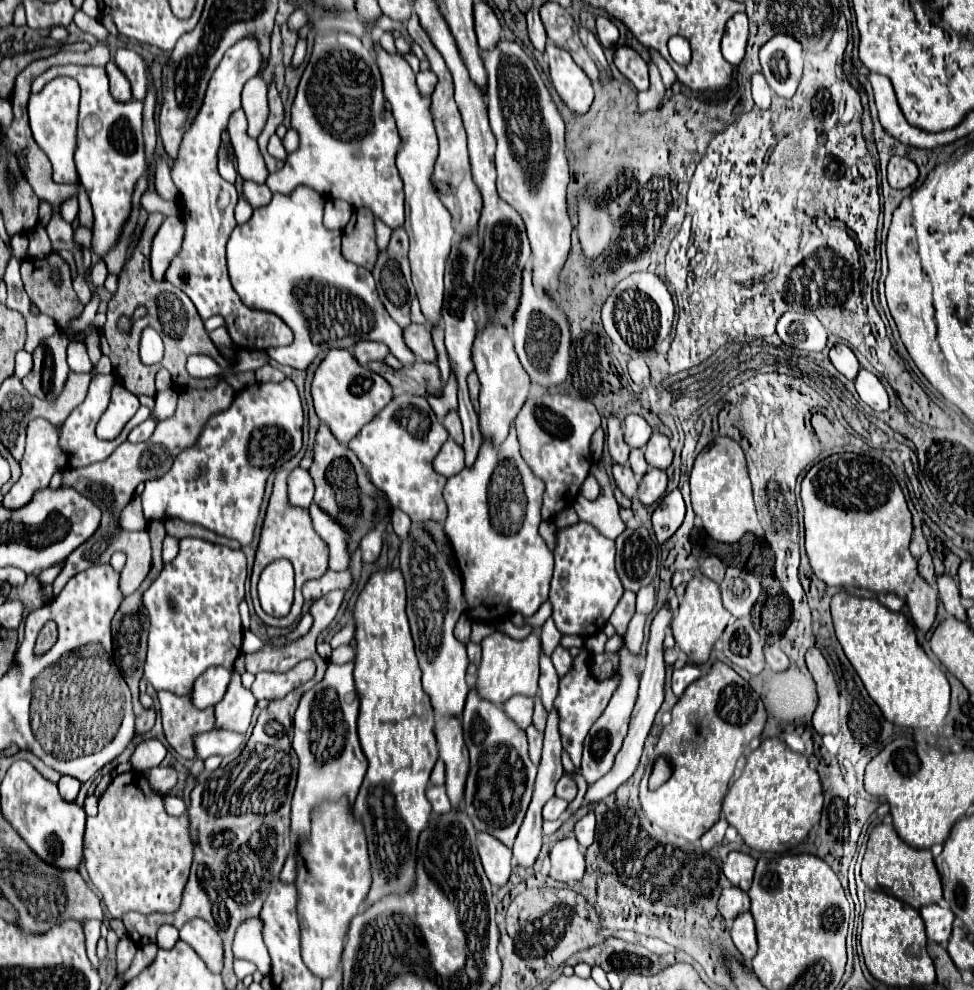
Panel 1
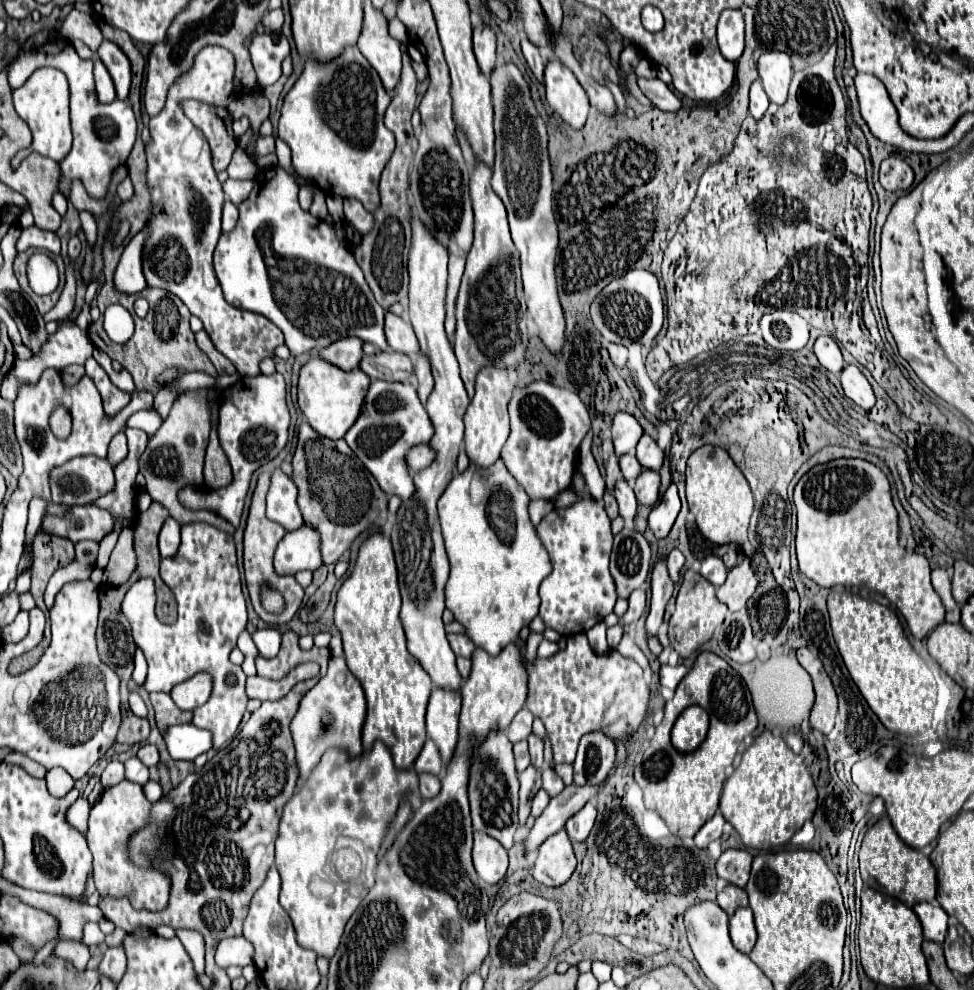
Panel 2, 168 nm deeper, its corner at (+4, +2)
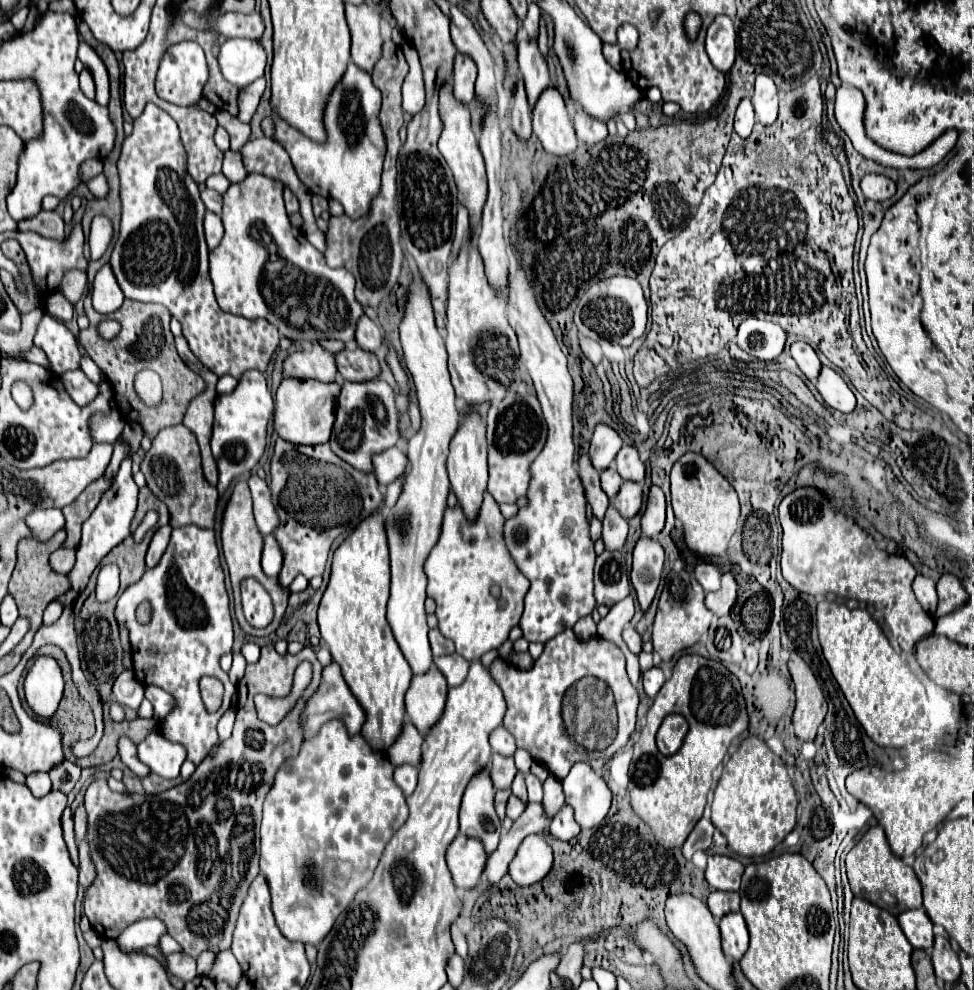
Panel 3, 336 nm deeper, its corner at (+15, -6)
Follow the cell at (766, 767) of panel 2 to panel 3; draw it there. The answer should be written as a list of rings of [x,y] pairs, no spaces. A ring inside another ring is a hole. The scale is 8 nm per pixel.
[[[747,736],[723,768],[723,774],[715,788],[715,796],[711,804],[711,822],[715,824],[715,828],[721,830],[721,834],[727,838],[729,848],[735,854],[765,856],[779,842],[783,842],[785,836],[793,830],[795,808],[797,808],[797,796],[795,796],[795,790],[793,790],[793,784],[791,784],[791,778],[787,774],[787,766],[783,764],[783,760],[777,754],[773,754],[761,738]]]

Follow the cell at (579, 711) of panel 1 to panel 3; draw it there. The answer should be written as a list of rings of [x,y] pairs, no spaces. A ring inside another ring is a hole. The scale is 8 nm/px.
[[[567,628],[565,632],[561,632],[561,636],[553,636],[553,640],[545,642],[543,654],[527,672],[521,672],[509,662],[497,658],[489,666],[489,674],[493,674],[493,680],[503,690],[503,696],[507,702],[507,712],[503,718],[505,730],[513,734],[513,738],[517,740],[517,748],[527,750],[533,760],[545,764],[547,770],[559,780],[563,780],[569,774],[569,768],[577,762],[587,762],[595,772],[599,772],[603,764],[627,744],[631,732],[635,730],[635,714],[637,714],[639,696],[637,696],[635,686],[627,678],[625,656],[615,644],[609,644],[609,640],[601,640],[601,636],[593,636],[591,640],[577,640],[573,630]],[[587,674],[597,676],[607,682],[607,686],[615,694],[617,712],[619,712],[619,734],[615,742],[603,752],[597,752],[597,756],[593,752],[587,752],[583,746],[579,746],[567,734],[565,724],[561,720],[561,700],[567,688]]]

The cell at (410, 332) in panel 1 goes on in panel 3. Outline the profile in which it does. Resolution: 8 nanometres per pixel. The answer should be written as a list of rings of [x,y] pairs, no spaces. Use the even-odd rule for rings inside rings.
[[[361,316],[361,322],[357,322],[355,342],[363,350],[377,352],[383,346],[383,330],[381,330],[381,326],[377,322],[369,320],[367,316]]]

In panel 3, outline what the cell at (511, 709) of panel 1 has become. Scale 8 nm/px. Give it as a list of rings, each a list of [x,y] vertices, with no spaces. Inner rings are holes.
[[[499,726],[499,728],[489,736],[489,744],[491,744],[493,752],[495,752],[495,754],[501,754],[501,756],[513,756],[515,750],[517,750],[513,736],[511,736],[503,726]]]

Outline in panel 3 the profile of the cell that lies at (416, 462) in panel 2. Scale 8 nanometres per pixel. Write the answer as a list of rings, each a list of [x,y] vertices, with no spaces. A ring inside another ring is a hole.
[[[393,446],[377,456],[373,456],[373,472],[377,476],[377,482],[379,484],[389,484],[393,482],[395,478],[399,478],[401,474],[407,472],[407,456],[405,452],[401,452],[399,446]]]

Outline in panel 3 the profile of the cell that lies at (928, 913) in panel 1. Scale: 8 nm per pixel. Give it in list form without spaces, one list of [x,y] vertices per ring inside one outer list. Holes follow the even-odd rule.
[[[923,908],[901,912],[897,920],[913,948],[929,950],[933,946],[933,924]]]

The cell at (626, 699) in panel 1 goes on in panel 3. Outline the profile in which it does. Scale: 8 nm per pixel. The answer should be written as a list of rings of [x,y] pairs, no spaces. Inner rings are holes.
[[[575,764],[563,782],[565,802],[575,810],[581,828],[597,826],[609,812],[611,790],[587,764]]]

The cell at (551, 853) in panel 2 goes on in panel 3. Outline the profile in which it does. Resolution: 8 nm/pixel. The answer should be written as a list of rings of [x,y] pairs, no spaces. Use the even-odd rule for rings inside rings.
[[[539,834],[527,836],[509,864],[509,876],[519,886],[541,882],[553,866],[553,850]]]

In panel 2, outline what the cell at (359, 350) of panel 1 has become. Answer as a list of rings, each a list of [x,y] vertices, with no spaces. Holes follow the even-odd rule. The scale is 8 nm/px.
[[[342,338],[342,340],[330,344],[328,348],[320,350],[320,356],[342,370],[352,370],[352,368],[358,368],[358,364],[364,356],[362,344],[364,342],[360,338]]]

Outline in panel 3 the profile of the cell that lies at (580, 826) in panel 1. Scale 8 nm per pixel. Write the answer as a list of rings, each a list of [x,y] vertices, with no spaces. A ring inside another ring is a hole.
[[[567,804],[551,818],[551,824],[549,824],[549,832],[559,838],[559,840],[571,840],[575,838],[579,832],[581,832],[581,826],[575,824],[575,818],[573,818],[573,808],[569,808]]]

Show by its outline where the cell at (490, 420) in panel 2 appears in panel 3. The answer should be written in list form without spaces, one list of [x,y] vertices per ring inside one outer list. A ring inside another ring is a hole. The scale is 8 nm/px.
[[[467,414],[461,418],[461,424],[451,440],[451,452],[447,458],[447,474],[451,480],[451,490],[457,496],[457,502],[469,522],[475,522],[479,516],[481,500],[487,488],[487,448],[485,448],[485,422],[479,414]]]

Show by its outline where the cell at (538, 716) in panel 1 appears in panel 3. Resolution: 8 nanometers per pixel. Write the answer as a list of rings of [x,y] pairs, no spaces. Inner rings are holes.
[[[519,772],[517,776],[515,776],[515,780],[513,780],[513,786],[511,786],[511,792],[513,792],[513,796],[517,796],[523,804],[527,804],[529,800],[527,800],[527,790],[525,790],[525,782],[523,782],[523,774]]]

